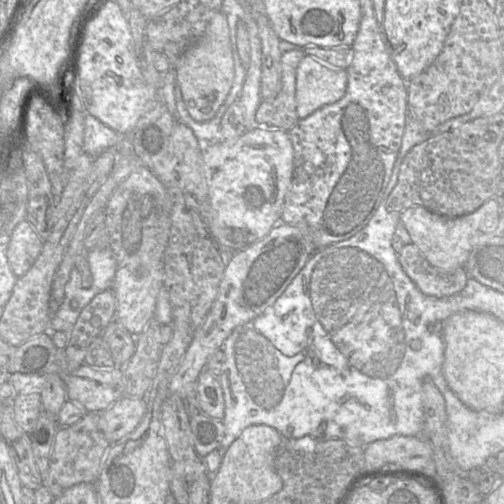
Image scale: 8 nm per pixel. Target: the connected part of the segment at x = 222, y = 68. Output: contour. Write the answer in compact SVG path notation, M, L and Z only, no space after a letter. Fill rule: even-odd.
M221 11L210 19L202 37L184 53L180 62L171 68L174 68L176 82L179 85L183 101L191 118L196 122L206 122L212 119L225 101L235 76L230 29L227 18Z

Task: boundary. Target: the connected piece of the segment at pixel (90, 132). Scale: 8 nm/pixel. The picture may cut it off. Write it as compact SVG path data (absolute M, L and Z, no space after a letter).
M90 114L85 115L83 151L93 158L107 149L114 148L121 136Z

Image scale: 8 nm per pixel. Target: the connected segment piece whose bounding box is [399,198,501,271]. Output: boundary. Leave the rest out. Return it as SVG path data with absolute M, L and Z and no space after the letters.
M487 200L476 211L459 217L444 217L421 206L411 206L400 212L399 222L406 228L411 241L435 268L452 271L464 268L471 251L483 241L495 236L501 213L497 201Z

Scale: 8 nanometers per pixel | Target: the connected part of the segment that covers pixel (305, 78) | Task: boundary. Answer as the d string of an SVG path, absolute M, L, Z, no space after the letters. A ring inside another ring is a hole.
M305 55L296 70L296 112L299 119L342 98L347 87L346 69L332 68Z

